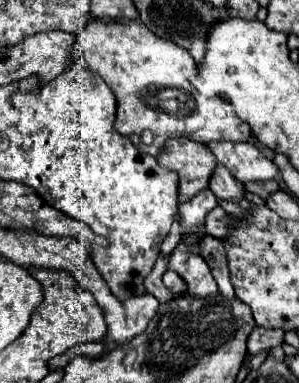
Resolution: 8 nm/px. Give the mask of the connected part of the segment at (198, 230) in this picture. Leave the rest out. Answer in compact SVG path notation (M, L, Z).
M203 190L195 194L191 200L179 204L179 216L181 216L181 228L183 228L181 242L187 244L193 254L199 254L199 246L207 236L205 218L215 206L217 206L217 200L211 190Z

